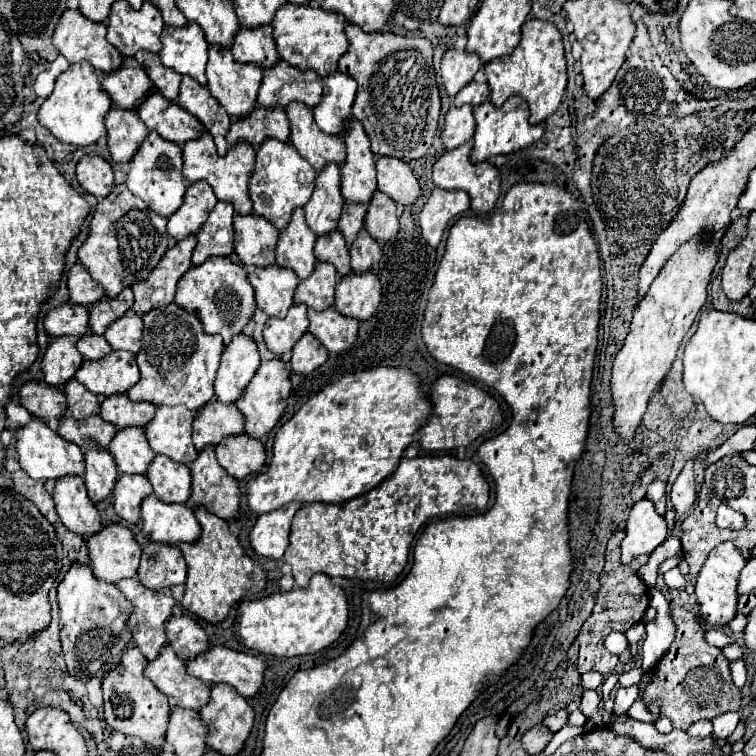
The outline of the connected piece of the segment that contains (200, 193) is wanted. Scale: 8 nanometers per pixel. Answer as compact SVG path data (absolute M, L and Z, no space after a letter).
M198 180L186 188L182 206L168 218L168 234L174 240L182 240L188 234L196 234L216 204L216 196L208 182Z

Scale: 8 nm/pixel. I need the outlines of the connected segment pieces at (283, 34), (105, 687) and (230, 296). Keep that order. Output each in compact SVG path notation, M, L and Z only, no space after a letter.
M286 2L282 8L276 10L272 20L276 50L282 60L296 68L312 68L320 76L328 76L338 70L338 58L346 52L348 40L344 36L344 16L336 12L326 12L316 4L292 4Z
M136 646L124 648L124 654L116 666L112 666L102 678L102 692L104 692L104 718L106 722L124 734L138 736L146 740L152 748L160 750L160 742L164 738L164 728L168 724L170 704L168 698L142 674L144 664L148 660Z
M212 256L204 264L192 266L184 278L180 278L174 302L180 304L186 312L196 312L204 324L204 332L220 334L224 338L224 344L228 344L234 334L240 334L244 330L256 308L254 292L246 280L246 274L248 270L234 264L230 258Z

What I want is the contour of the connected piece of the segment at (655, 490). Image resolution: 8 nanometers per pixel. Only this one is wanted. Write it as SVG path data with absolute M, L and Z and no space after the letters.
M654 480L654 482L648 486L646 498L648 498L650 502L654 502L658 514L664 514L664 512L666 512L666 482Z

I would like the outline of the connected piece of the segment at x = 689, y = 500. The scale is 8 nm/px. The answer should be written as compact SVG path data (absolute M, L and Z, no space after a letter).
M688 460L684 464L682 472L678 474L676 482L672 484L670 498L672 498L674 510L678 516L688 514L688 510L692 508L692 504L696 500L696 480L694 480L694 472L692 472L692 464L694 464L694 460Z

